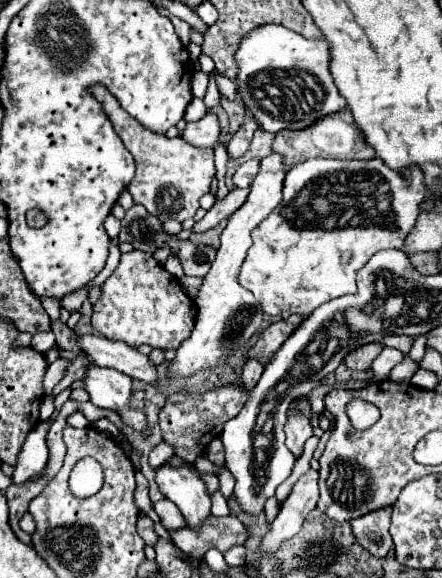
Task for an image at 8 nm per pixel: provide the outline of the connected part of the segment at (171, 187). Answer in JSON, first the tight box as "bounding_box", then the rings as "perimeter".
{"bounding_box":[89,85,215,223],"perimeter":[[[103,85],[89,87],[91,95],[99,99],[103,111],[107,113],[109,121],[113,121],[113,129],[121,137],[123,145],[135,159],[135,177],[127,185],[127,191],[133,195],[133,201],[143,205],[151,215],[159,217],[163,223],[169,219],[185,221],[195,217],[199,199],[209,193],[211,181],[215,177],[213,165],[213,149],[201,149],[185,143],[181,137],[169,139],[165,135],[157,135],[145,127],[141,127],[129,113],[125,113],[117,99],[107,91]]]}

